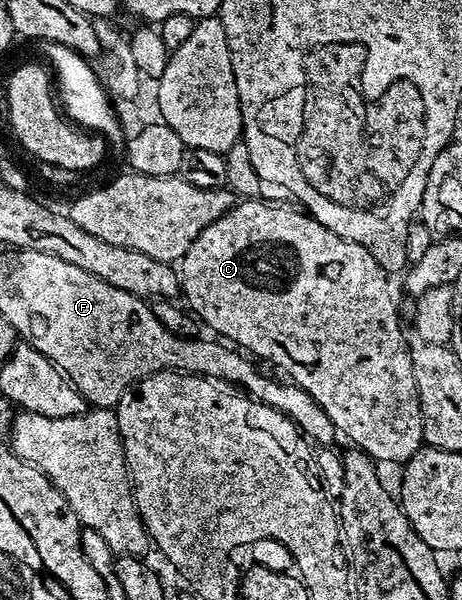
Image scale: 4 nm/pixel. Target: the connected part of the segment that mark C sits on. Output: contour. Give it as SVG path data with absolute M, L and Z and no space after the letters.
M244 199L233 204L217 221L210 223L210 227L201 231L194 243L190 243L190 251L186 251L186 255L178 262L180 293L188 300L187 308L207 328L209 325L214 332L221 333L216 335L221 338L229 337L224 339L233 346L247 351L261 362L269 361L270 364L277 365L282 372L289 373L292 376L289 377L291 384L306 390L314 399L314 403L318 403L318 407L322 407L322 411L330 415L336 430L343 436L345 433L352 440L349 442L363 453L367 453L373 461L406 463L424 445L424 416L420 410L420 396L414 379L413 350L408 349L408 341L400 330L400 313L396 310L396 297L392 294L391 283L388 282L391 281L389 273L378 263L378 259L374 259L374 255L370 255L370 251L366 251L366 247L334 235L334 231L322 227L322 223L308 216L307 212L299 208L283 209L280 205L267 205L266 202L264 199Z

